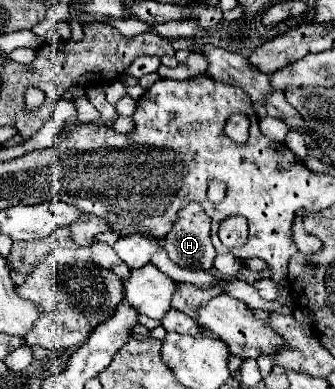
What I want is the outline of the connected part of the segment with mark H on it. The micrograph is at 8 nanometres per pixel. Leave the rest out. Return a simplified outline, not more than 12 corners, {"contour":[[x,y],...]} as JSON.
{"contour":[[178,212],[164,248],[180,268],[212,268],[210,216]]}

